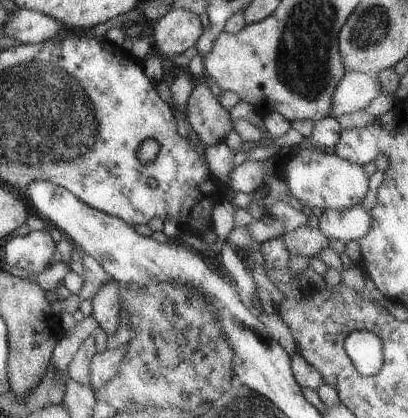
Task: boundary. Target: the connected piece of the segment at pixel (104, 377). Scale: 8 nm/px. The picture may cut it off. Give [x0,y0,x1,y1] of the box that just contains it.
[88,345,127,390]

